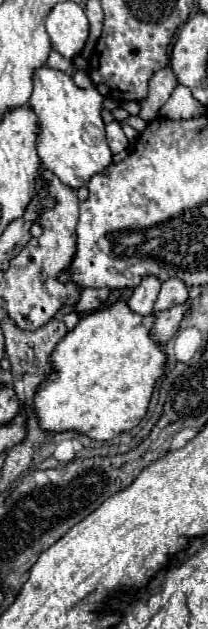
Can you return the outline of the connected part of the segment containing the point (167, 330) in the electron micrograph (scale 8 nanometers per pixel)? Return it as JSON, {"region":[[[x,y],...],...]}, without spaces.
{"region":[[[185,303],[185,305],[177,305],[177,307],[171,307],[171,309],[165,309],[165,311],[159,311],[155,313],[155,325],[153,325],[153,339],[161,345],[165,345],[179,329],[181,321],[185,319],[185,315],[191,311],[191,307]]]}

